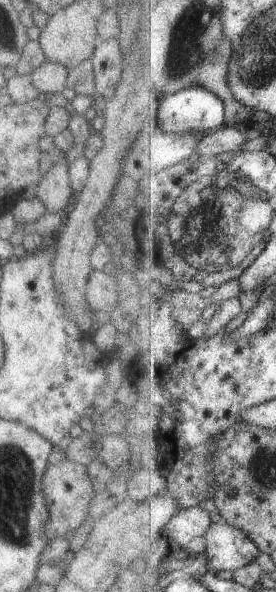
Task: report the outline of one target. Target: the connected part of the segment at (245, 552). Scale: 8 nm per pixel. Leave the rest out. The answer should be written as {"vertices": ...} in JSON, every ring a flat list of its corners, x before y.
{"vertices":[[221,520,209,527,205,540,208,569,220,573,233,573,240,568,255,563,260,555,258,545,239,530]]}

